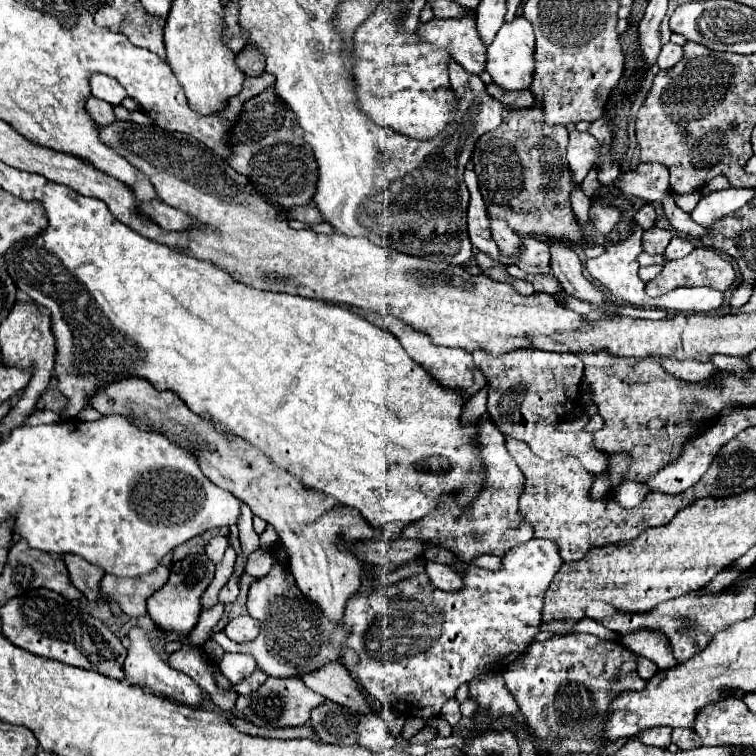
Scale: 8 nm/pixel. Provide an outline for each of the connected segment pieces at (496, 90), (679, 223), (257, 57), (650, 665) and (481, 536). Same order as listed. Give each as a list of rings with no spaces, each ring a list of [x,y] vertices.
[[[494,83],[488,85],[488,93],[498,99],[504,105],[516,105],[516,107],[530,107],[530,103],[534,103],[534,95],[532,91],[504,91],[500,87],[496,87]]]
[[[666,195],[666,197],[662,199],[662,209],[664,209],[664,213],[666,213],[666,219],[670,221],[670,225],[672,225],[678,233],[690,235],[690,237],[696,239],[696,241],[700,241],[700,237],[706,235],[706,229],[700,227],[700,225],[696,225],[696,223],[688,217],[688,213],[684,213],[684,211],[674,203],[672,195]]]
[[[246,45],[236,55],[236,65],[246,77],[260,77],[264,73],[264,57],[252,45]]]
[[[638,657],[638,673],[642,679],[650,679],[656,671],[658,671],[658,667],[654,661],[650,661],[646,657]]]
[[[482,415],[478,421],[478,433],[474,437],[474,445],[478,447],[478,465],[482,467],[482,491],[478,491],[478,499],[474,507],[454,507],[454,499],[442,499],[438,507],[426,515],[426,519],[418,519],[418,523],[410,523],[402,537],[406,539],[422,539],[426,547],[438,547],[452,551],[458,559],[470,561],[478,555],[498,555],[502,557],[508,549],[526,543],[532,539],[534,529],[524,525],[524,519],[518,513],[518,499],[524,487],[524,475],[508,455],[504,447],[504,435],[500,435],[498,427]]]

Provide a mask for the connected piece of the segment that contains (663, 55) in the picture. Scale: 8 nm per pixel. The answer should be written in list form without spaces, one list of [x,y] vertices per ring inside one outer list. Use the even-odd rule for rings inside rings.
[[[664,43],[662,49],[660,49],[660,55],[658,55],[656,65],[658,65],[660,69],[670,69],[670,67],[674,67],[680,59],[682,59],[682,47],[680,47],[680,45],[674,45],[674,43]]]

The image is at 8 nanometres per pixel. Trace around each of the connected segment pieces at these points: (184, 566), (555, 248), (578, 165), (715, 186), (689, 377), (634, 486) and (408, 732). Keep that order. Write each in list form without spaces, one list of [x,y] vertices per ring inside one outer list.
[[[202,553],[202,555],[188,555],[182,561],[172,563],[170,577],[162,589],[158,589],[148,601],[148,615],[154,619],[154,623],[160,629],[174,631],[178,635],[188,635],[200,617],[200,597],[214,579],[214,563]]]
[[[544,239],[550,249],[550,263],[554,277],[562,283],[562,287],[586,301],[592,303],[604,303],[604,293],[596,289],[584,275],[582,275],[582,265],[580,257],[568,243],[550,243],[550,239]]]
[[[577,130],[569,133],[569,143],[567,146],[568,163],[572,169],[572,181],[580,183],[578,177],[586,175],[592,167],[592,161],[598,155],[598,141],[588,132],[579,132]]]
[[[714,177],[714,179],[708,181],[708,185],[700,191],[700,195],[708,195],[708,193],[712,193],[712,191],[720,191],[720,189],[728,189],[728,187],[730,187],[730,183],[728,183],[726,177]]]
[[[662,357],[660,363],[662,363],[662,367],[664,367],[668,373],[672,373],[672,375],[676,375],[676,377],[688,381],[688,383],[702,383],[702,381],[710,379],[710,377],[716,373],[716,367],[714,367],[712,363],[674,361],[674,359],[670,359],[670,357]]]
[[[620,483],[618,487],[612,489],[612,497],[618,501],[620,507],[636,507],[636,503],[640,503],[642,499],[646,499],[646,495],[650,493],[650,489],[642,483]]]
[[[408,717],[406,723],[404,723],[404,729],[402,729],[402,737],[410,739],[414,733],[418,733],[420,729],[424,727],[424,721],[420,717]]]

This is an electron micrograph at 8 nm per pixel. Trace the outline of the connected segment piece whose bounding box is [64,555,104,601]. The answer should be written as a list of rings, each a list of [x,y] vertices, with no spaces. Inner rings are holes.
[[[64,555],[64,563],[70,573],[72,585],[78,591],[82,591],[88,601],[96,601],[98,599],[98,583],[104,577],[104,571],[90,565],[88,561],[84,561],[78,555]]]

